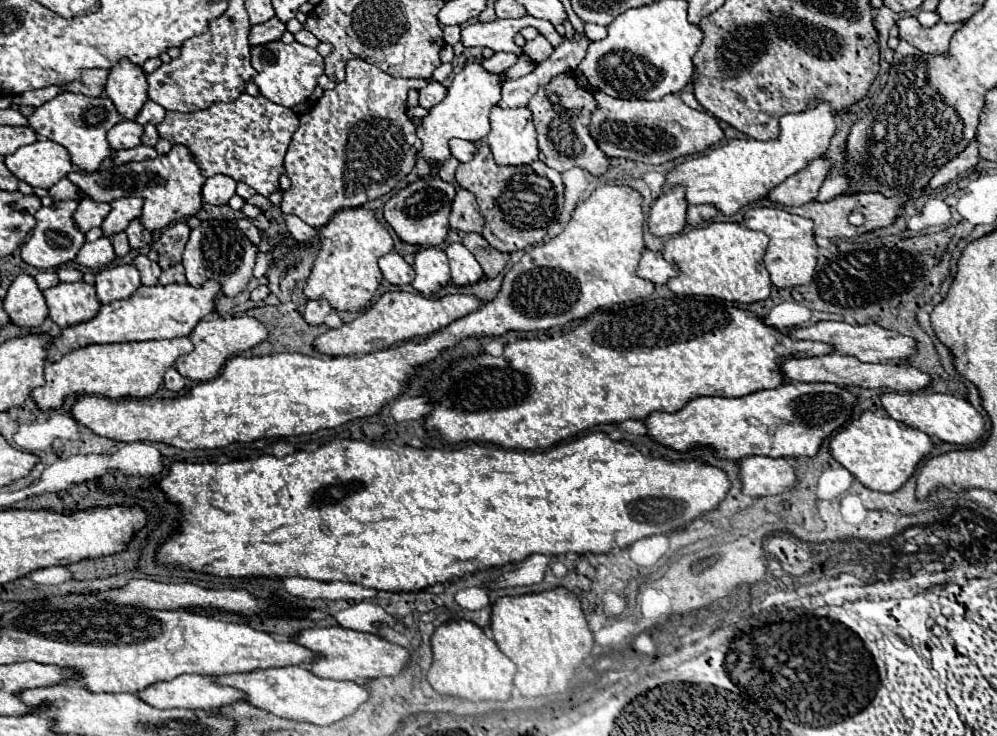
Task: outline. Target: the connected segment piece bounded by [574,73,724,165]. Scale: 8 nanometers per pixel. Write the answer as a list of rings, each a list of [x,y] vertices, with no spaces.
[[[574,73],[580,87],[594,93],[598,101],[598,109],[592,113],[590,135],[596,139],[600,149],[608,157],[624,157],[642,163],[668,163],[684,155],[702,153],[714,143],[724,139],[724,131],[720,121],[704,111],[690,109],[682,103],[678,93],[666,95],[660,101],[640,101],[640,99],[614,99],[606,93],[588,85],[582,73]]]

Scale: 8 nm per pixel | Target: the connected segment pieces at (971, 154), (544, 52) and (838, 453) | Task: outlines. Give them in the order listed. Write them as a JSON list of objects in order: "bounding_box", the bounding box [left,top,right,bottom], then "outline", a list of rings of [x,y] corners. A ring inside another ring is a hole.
[{"bounding_box":[928,141,980,191],"outline":[[[972,141],[960,155],[956,155],[952,161],[948,161],[944,167],[938,169],[938,173],[930,179],[928,183],[928,191],[936,191],[938,187],[944,187],[948,185],[952,179],[956,179],[958,175],[970,171],[976,163],[980,161],[978,157],[978,147],[976,147],[976,141]]]},{"bounding_box":[524,35,554,61],"outline":[[[538,35],[536,39],[532,39],[532,41],[528,41],[526,45],[524,45],[524,53],[532,59],[532,61],[544,61],[544,59],[548,59],[550,55],[552,55],[552,51],[554,51],[554,47],[546,41],[546,37],[544,35]]]},{"bounding_box":[830,411,934,493],"outline":[[[864,411],[860,419],[840,429],[830,441],[832,457],[862,485],[882,493],[894,493],[900,489],[932,449],[934,443],[926,433],[906,427],[888,415],[876,415],[872,411]]]}]

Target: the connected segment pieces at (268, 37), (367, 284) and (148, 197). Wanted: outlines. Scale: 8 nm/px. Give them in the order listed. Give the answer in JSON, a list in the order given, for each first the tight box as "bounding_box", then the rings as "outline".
[{"bounding_box":[250,17,286,45],"outline":[[[276,17],[268,19],[266,23],[260,23],[260,25],[252,25],[250,27],[250,45],[264,45],[264,43],[270,43],[270,41],[276,41],[280,39],[280,35],[286,31],[286,25],[280,23]]]},{"bounding_box":[286,207,392,311],"outline":[[[360,207],[342,209],[328,221],[328,225],[318,231],[306,225],[296,215],[286,215],[286,225],[294,239],[310,239],[316,233],[320,235],[322,247],[304,287],[306,299],[328,301],[330,307],[336,311],[362,311],[370,303],[382,281],[382,273],[378,271],[378,259],[392,251],[392,237],[378,223],[374,211]]]},{"bounding_box":[68,145,206,231],"outline":[[[174,145],[170,155],[160,155],[150,161],[140,161],[140,163],[130,161],[114,169],[104,169],[104,173],[90,173],[90,175],[70,173],[68,179],[72,179],[80,189],[84,189],[90,199],[102,203],[112,203],[114,199],[126,195],[132,197],[140,195],[144,199],[140,221],[148,231],[164,229],[172,221],[182,221],[196,215],[202,207],[202,185],[206,181],[206,177],[200,173],[190,151],[184,145]]]}]

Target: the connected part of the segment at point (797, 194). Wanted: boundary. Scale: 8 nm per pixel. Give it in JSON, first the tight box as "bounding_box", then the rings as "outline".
{"bounding_box":[766,159,830,207],"outline":[[[816,159],[806,169],[788,177],[780,185],[776,185],[772,191],[768,191],[766,199],[772,203],[794,205],[794,207],[810,203],[816,199],[818,189],[822,187],[822,183],[828,175],[828,169],[830,169],[830,161]]]}

